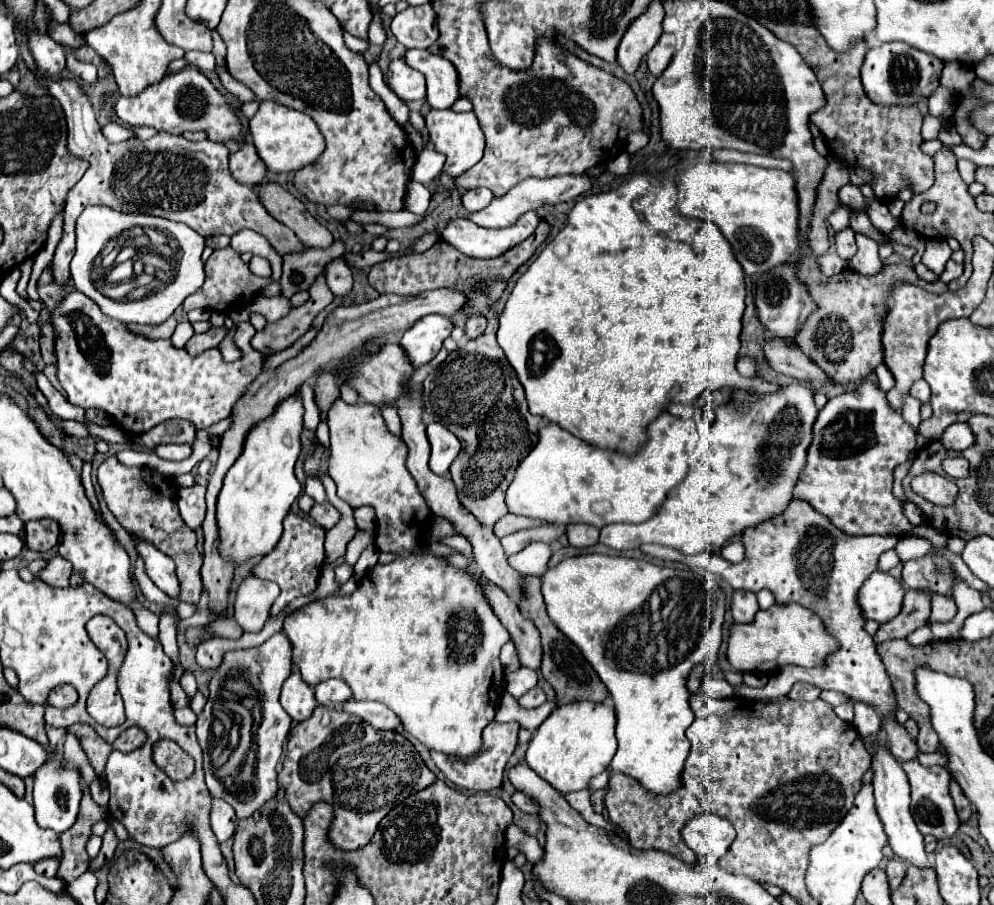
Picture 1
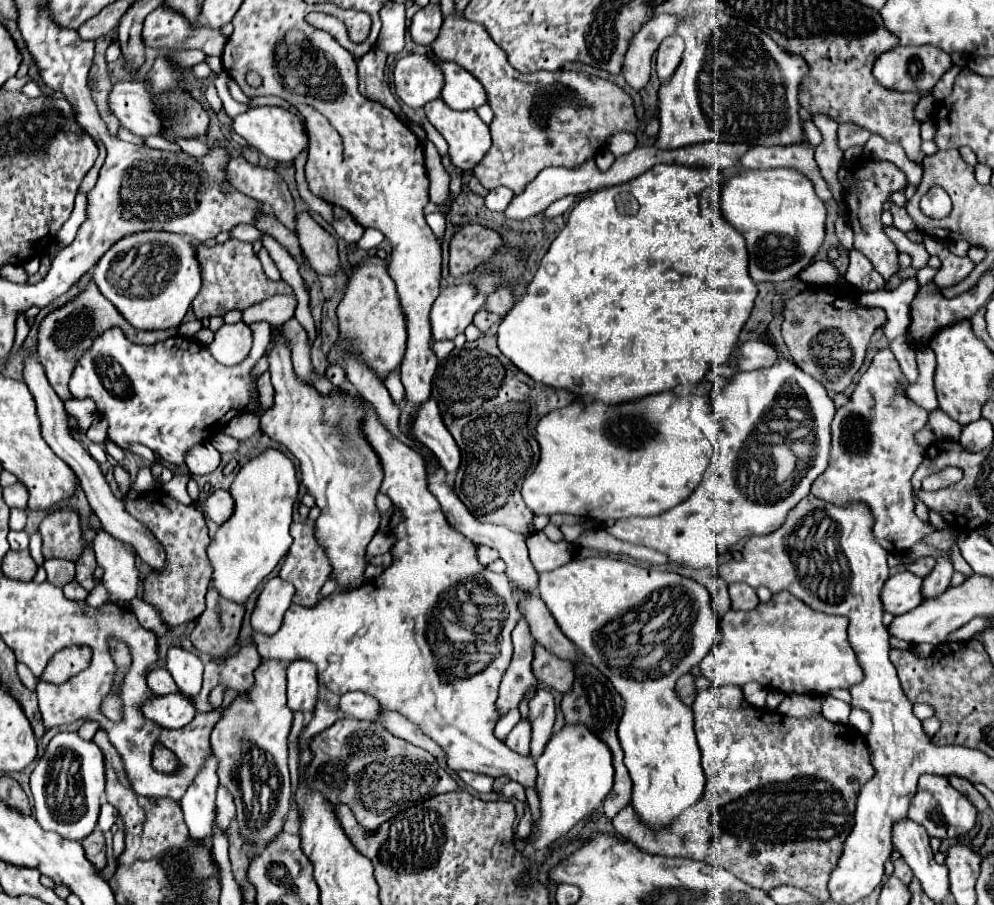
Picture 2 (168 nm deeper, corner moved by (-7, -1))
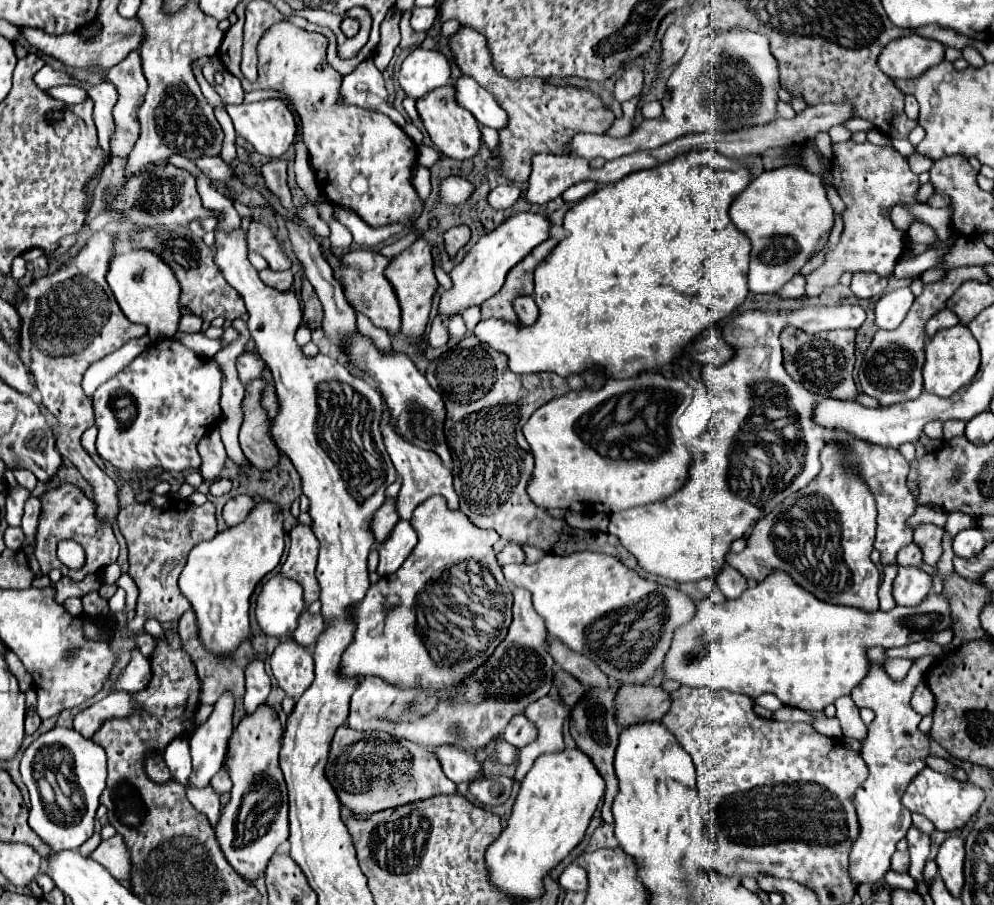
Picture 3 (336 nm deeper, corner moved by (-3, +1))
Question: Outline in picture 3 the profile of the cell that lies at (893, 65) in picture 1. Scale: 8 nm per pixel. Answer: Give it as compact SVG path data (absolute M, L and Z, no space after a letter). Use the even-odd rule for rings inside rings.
M908 35L888 43L880 55L880 69L896 79L914 79L926 69L938 65L944 59L944 45L920 35Z

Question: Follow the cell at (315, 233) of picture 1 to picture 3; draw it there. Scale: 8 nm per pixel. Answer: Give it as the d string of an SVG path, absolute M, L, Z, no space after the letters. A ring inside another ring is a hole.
M374 249L350 251L342 259L338 259L334 255L328 255L328 251L324 251L324 257L336 269L336 277L342 281L346 299L352 303L352 307L356 311L370 317L370 321L380 329L390 329L390 331L400 329L400 315L402 315L400 303L398 303L398 297L394 295L394 287L390 287L390 281L384 275L384 269L392 261L390 257L384 257Z

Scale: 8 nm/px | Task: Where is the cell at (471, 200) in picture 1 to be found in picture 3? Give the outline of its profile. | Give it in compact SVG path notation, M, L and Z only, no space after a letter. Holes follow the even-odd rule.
M506 183L506 185L498 185L496 189L490 191L488 203L494 209L508 209L518 201L518 197L520 197L520 189L512 183Z

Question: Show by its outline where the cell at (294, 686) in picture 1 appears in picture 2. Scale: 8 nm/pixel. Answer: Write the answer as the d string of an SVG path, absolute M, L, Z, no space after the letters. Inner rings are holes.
M294 661L288 665L288 707L292 711L314 713L314 705L318 703L318 679L316 667L310 661Z

